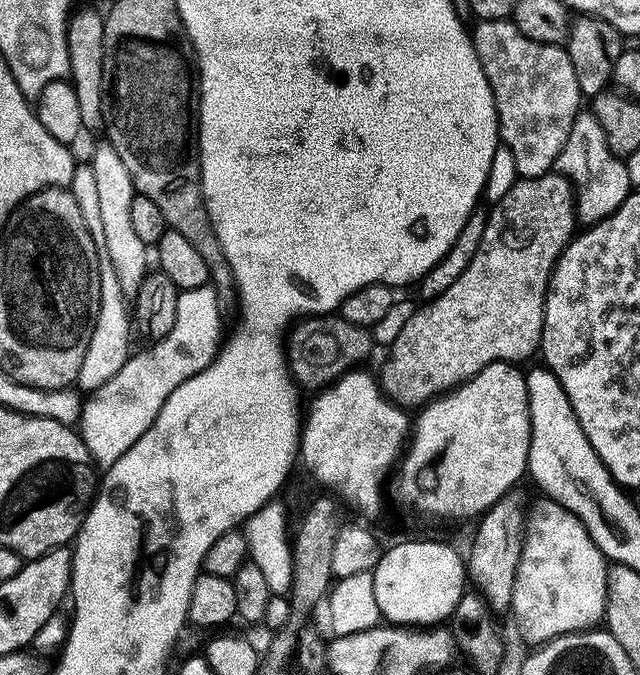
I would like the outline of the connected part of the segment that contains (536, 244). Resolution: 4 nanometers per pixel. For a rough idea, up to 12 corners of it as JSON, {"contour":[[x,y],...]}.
{"contour":[[521,178],[378,372],[419,410],[541,351],[576,189]]}

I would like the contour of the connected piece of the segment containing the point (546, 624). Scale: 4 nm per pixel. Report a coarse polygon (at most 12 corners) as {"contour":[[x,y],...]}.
{"contour":[[531,509],[512,612],[543,646],[597,627],[609,561],[574,514]]}

